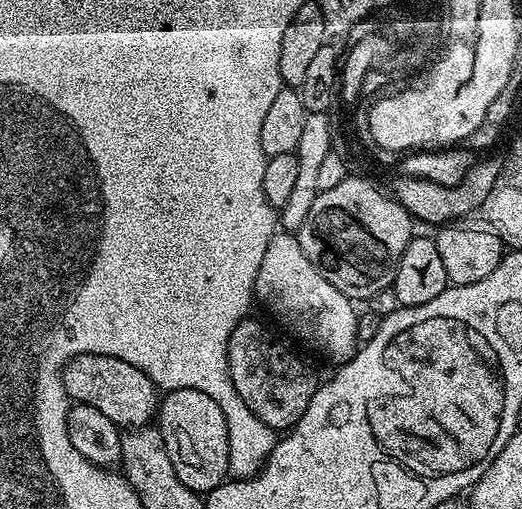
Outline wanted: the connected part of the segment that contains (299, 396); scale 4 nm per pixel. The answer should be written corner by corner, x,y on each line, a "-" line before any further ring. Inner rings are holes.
254,316
244,318
237,324
237,328
233,328
227,345
227,363
231,383
233,388
237,388
241,400
249,404
257,420
269,424
269,428
273,428
276,432
290,431
291,427
301,420
305,408
309,408
309,400
313,400
315,395
317,379
314,372
289,347
282,346

